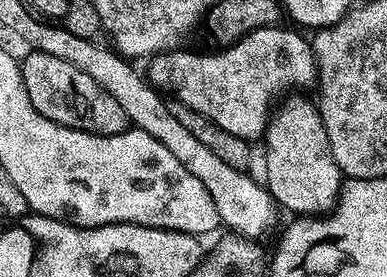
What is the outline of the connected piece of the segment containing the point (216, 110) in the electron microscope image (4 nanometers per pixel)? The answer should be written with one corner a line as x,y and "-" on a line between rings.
283,27
246,32
235,44
215,50
219,52
157,52
146,61
145,75
160,93
170,94
189,110
197,110
221,130
229,130
233,138
262,141
272,122
275,100
286,92
298,93
298,88
314,89
319,78
310,39
294,27

